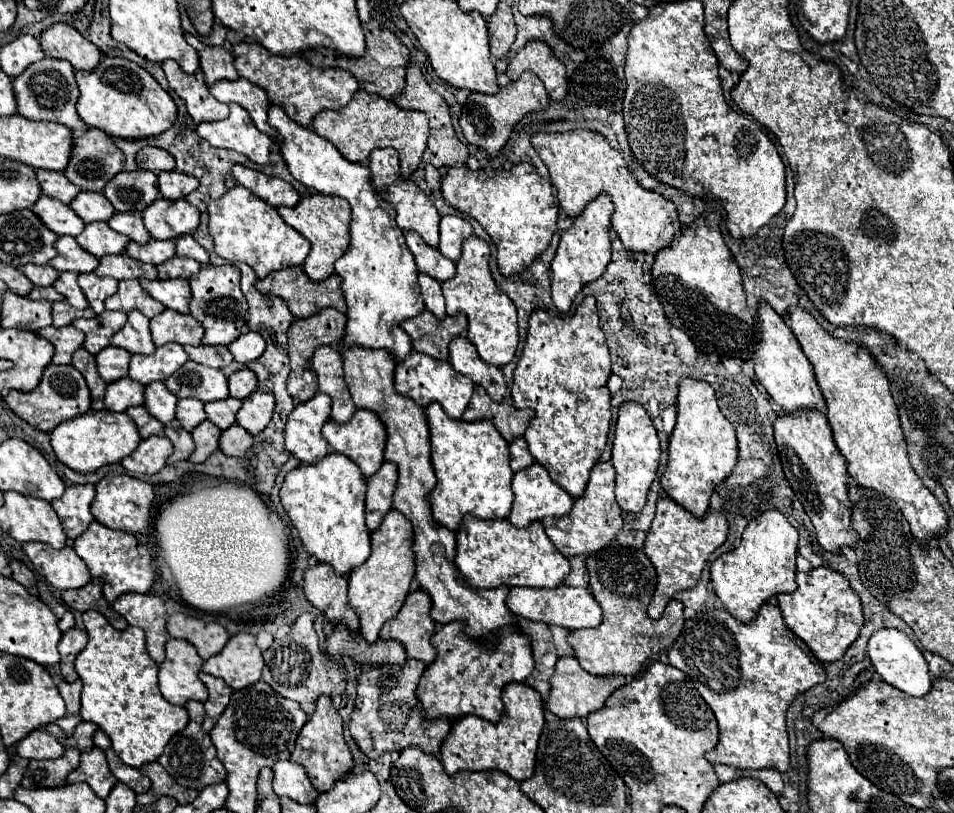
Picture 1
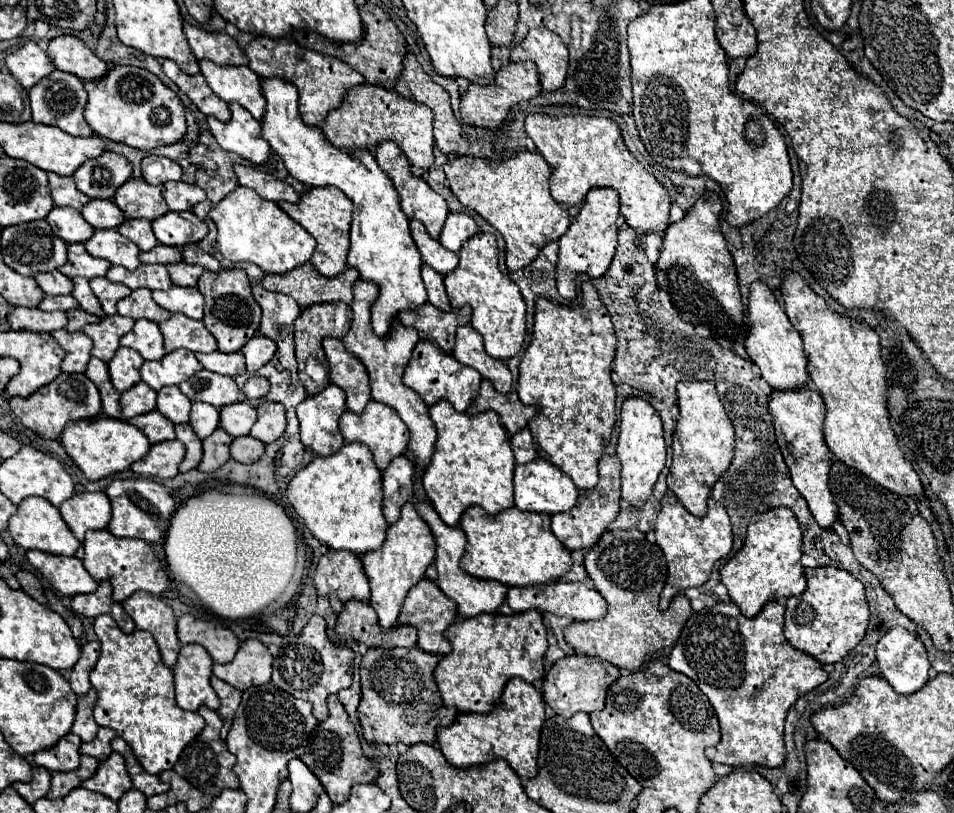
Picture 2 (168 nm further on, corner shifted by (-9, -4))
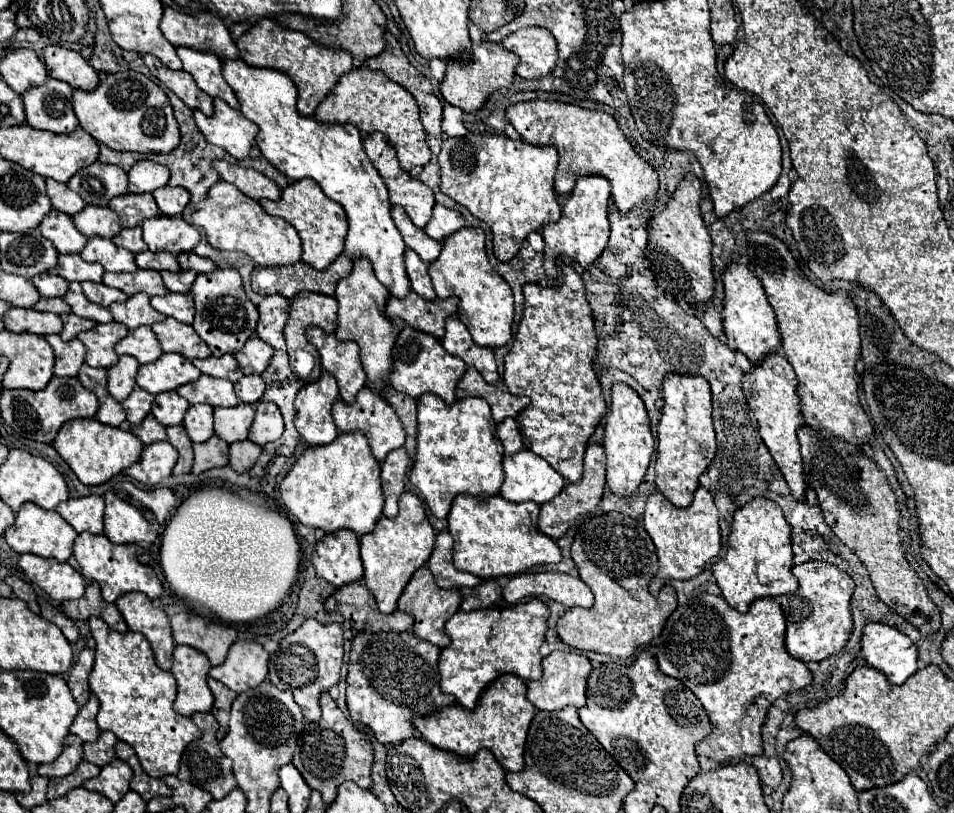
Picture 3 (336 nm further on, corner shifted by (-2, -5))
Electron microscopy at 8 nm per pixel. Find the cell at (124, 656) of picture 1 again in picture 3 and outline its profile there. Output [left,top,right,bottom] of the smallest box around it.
[89,617,201,777]

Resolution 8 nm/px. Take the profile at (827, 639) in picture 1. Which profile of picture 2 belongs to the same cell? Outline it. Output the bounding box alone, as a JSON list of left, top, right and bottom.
[784,566,870,664]

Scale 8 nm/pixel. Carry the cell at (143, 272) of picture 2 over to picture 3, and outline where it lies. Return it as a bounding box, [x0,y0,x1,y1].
[103,269,167,295]

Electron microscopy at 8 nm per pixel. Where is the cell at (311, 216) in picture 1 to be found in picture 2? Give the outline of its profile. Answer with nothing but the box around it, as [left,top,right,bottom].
[278,186,352,276]

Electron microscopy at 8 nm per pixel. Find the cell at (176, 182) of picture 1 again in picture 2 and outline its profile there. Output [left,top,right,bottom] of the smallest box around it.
[164,182,206,212]

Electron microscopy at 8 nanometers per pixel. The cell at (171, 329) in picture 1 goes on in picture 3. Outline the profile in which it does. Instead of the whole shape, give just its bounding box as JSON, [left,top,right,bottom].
[151,317,211,359]

